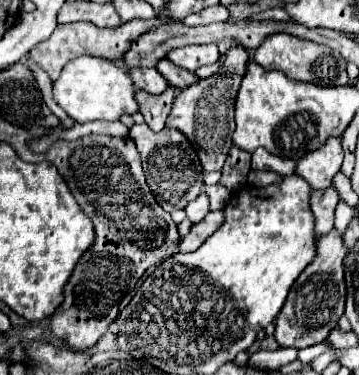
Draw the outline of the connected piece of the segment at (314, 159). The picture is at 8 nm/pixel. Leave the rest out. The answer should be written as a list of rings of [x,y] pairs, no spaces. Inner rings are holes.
[[[329,140],[323,148],[319,148],[319,152],[311,152],[311,156],[299,160],[295,174],[307,180],[311,190],[327,190],[331,186],[333,176],[339,172],[341,162],[341,140]]]

